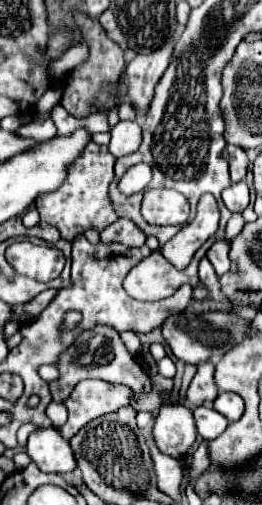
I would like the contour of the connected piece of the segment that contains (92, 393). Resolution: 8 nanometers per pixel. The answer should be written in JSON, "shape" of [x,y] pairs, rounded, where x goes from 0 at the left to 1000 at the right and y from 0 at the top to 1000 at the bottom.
{"shape":[[[328,750],[282,766],[244,794],[260,810],[260,834],[221,850],[244,869],[275,869],[305,846],[336,834],[427,818],[466,806],[466,794],[504,794],[511,774],[466,762],[420,762],[382,750]]]}

